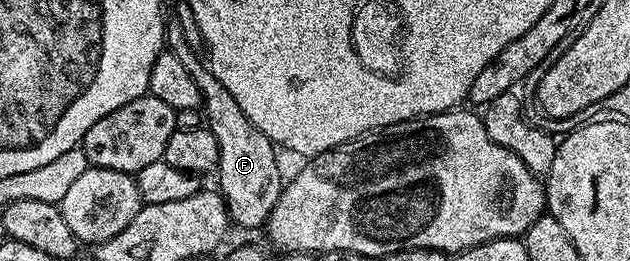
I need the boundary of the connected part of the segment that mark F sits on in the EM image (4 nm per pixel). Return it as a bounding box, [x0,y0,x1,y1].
[164,17,284,230]

